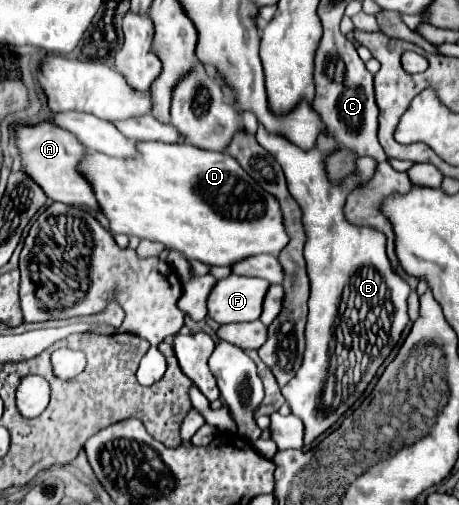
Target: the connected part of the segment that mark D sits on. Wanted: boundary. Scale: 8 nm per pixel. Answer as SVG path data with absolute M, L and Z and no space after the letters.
M138 142L136 152L134 158L112 158L100 152L88 152L78 164L78 172L92 186L100 212L110 222L112 234L162 242L166 248L180 252L188 260L200 260L214 266L232 266L254 254L278 256L290 240L274 196L266 194L266 190L262 190L230 154L208 152L190 146L188 142Z

